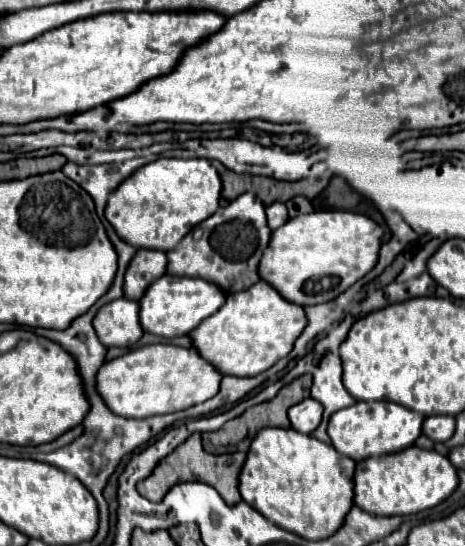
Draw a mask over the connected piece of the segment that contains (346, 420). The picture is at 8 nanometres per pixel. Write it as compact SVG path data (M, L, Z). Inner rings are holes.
M363 401L333 413L327 425L327 435L331 437L333 447L341 455L351 457L353 461L363 461L369 457L397 453L401 449L411 447L421 435L423 419L425 417L421 413L405 409L403 405L391 401Z

